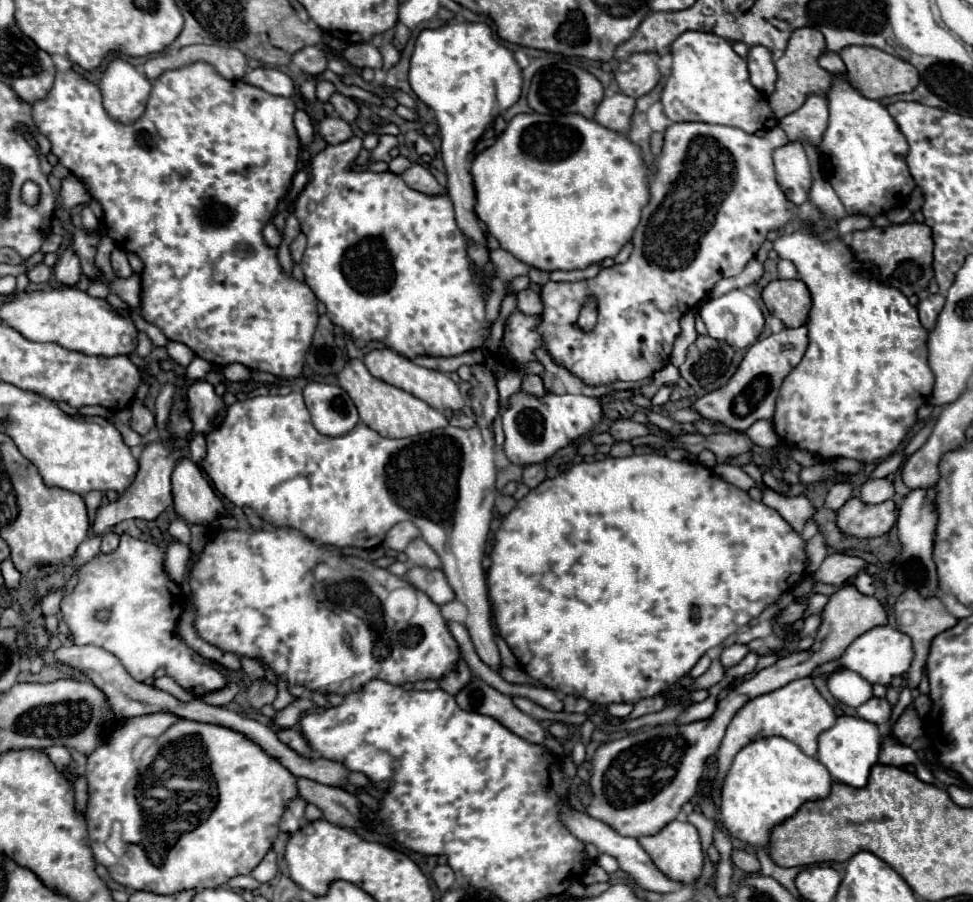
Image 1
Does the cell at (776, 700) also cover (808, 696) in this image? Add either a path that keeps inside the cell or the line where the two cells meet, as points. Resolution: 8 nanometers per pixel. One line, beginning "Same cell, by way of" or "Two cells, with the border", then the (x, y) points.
Same cell, by way of (795, 706)

